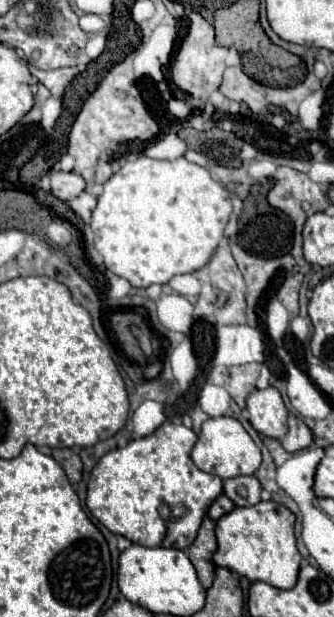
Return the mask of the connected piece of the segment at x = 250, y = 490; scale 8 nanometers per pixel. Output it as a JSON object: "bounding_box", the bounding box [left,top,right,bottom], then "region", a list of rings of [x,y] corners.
{"bounding_box":[223,475,261,507],"region":[[[255,475],[231,477],[223,483],[223,493],[239,507],[257,505],[261,501],[261,483]]]}

